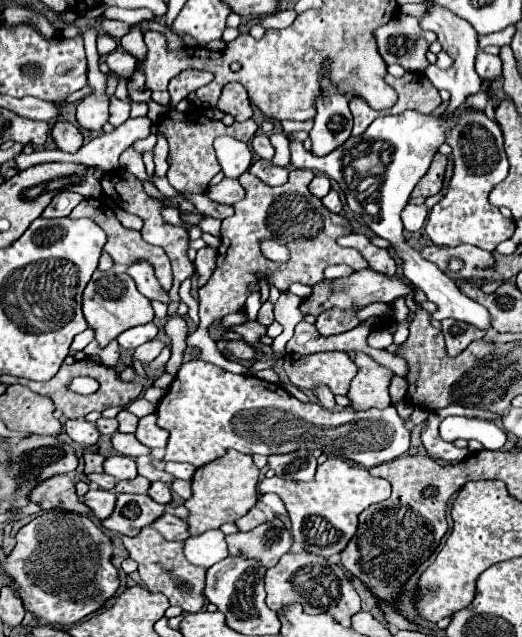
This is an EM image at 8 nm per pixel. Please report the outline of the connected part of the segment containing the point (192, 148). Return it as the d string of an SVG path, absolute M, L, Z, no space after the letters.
M169 111L167 115L163 115L159 119L157 129L163 131L163 135L169 141L169 171L167 171L167 179L171 183L171 187L177 189L179 193L205 193L207 187L209 187L209 181L215 177L215 173L221 171L217 159L215 159L213 141L219 135L231 135L235 139L249 141L259 127L255 125L253 119L243 121L243 123L233 123L231 127L227 127L221 121L211 121L205 115L195 113L195 111L187 111L187 113Z

